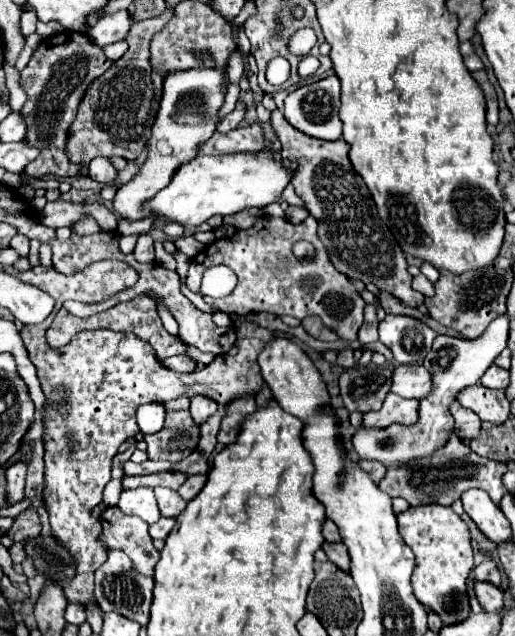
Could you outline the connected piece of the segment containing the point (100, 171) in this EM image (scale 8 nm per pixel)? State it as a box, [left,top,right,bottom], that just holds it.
[89,158,117,184]

